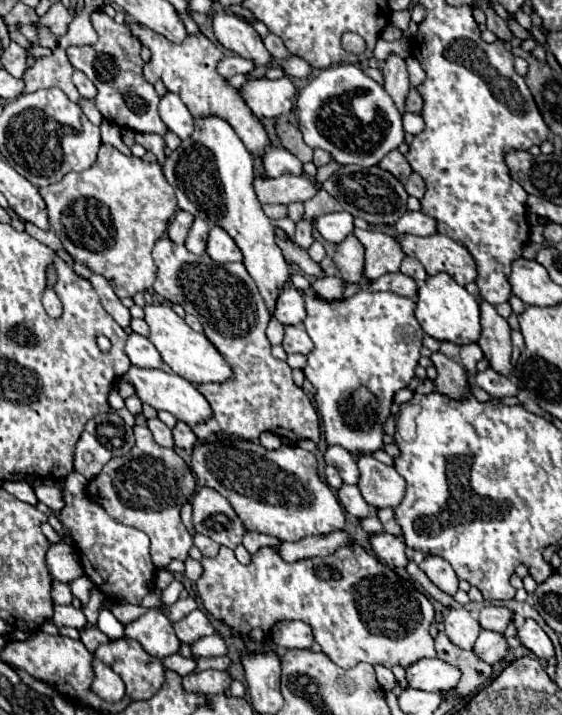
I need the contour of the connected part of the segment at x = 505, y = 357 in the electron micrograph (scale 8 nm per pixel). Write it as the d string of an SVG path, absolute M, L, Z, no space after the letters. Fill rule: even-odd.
M480 301L480 319L482 319L482 335L478 345L482 347L484 355L490 359L490 367L502 375L508 375L510 365L510 325L504 317L498 315L496 307L488 301Z

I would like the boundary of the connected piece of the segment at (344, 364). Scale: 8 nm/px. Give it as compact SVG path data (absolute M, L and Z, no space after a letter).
M368 291L334 303L318 295L306 295L304 301L308 311L304 327L314 341L304 373L316 387L326 441L350 453L374 453L384 445L382 423L390 415L392 397L398 389L408 387L420 359L424 331L414 317L414 301Z

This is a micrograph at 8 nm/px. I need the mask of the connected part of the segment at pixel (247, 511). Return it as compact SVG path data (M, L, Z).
M236 437L210 443L198 441L190 457L190 469L198 485L212 487L230 501L246 531L294 543L308 535L326 535L344 527L344 509L332 489L320 481L316 457L300 447L282 445L276 451L268 451L256 441Z

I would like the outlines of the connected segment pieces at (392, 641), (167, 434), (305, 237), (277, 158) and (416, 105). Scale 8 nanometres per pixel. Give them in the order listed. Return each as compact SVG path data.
M344 545L342 549L338 549L338 553L332 553L328 557L312 557L296 563L286 563L276 549L264 547L252 555L252 561L248 565L242 565L234 557L232 549L220 547L220 553L216 557L202 559L202 567L204 573L196 581L196 587L206 611L244 641L262 639L264 635L260 635L260 631L270 633L270 629L278 621L300 619L312 627L314 639L322 647L322 653L326 653L330 661L344 669L358 663L408 667L418 659L436 657L434 639L430 637L434 607L428 597L422 595L414 585L410 597L410 593L402 585L402 579L388 565L368 555L358 545Z
M154 417L154 419L148 419L148 429L152 431L152 435L154 435L154 441L158 443L158 445L162 445L162 447L174 447L174 441L172 441L172 431L158 419L158 417Z
M304 217L296 223L296 235L294 235L294 245L302 247L302 249L308 249L312 245L312 223L306 221Z
M268 147L260 153L266 177L280 177L286 173L302 175L302 163L282 147Z
M412 87L408 97L406 97L406 111L408 113L420 113L422 111L422 97L418 95L418 91Z

